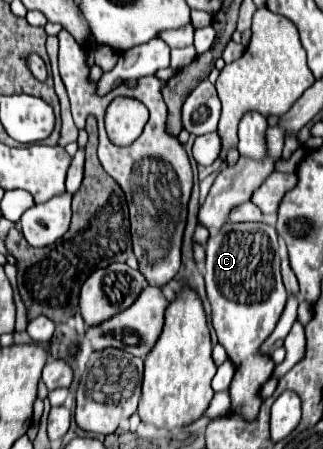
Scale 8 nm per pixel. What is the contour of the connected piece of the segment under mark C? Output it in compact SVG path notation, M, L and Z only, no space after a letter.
M226 223L222 231L208 239L204 279L212 307L212 327L236 367L230 385L230 411L254 421L262 407L260 389L276 366L270 356L260 353L260 347L274 331L288 299L280 277L276 229L266 223Z

